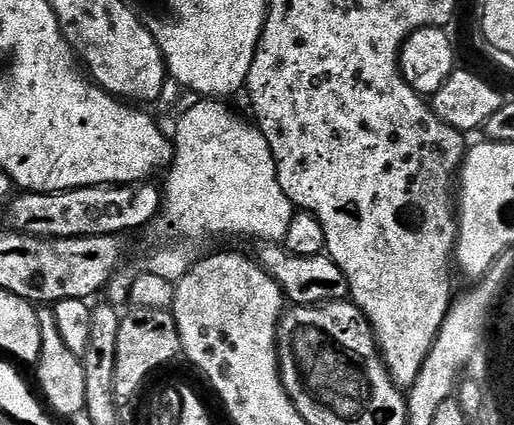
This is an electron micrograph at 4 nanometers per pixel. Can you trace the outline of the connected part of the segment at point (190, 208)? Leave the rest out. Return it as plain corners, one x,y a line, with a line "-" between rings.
197,99
193,106
182,115
177,121
177,130
172,130
171,140
173,147
173,163
167,170
169,176
169,186
163,189
163,204
161,212
158,213
156,219
151,222
151,230
153,229
153,237
157,240
157,246
150,251
145,257
144,272
151,275
159,275
159,279
164,281
178,282
183,279
183,275
187,275
187,271
191,271
191,267
196,261
206,256
207,248
205,245
212,243
216,237
254,237
257,243
281,243
284,242
285,236
290,230
291,221
295,214
295,206
293,200
285,194
283,187
279,183
279,175
277,174
277,161
273,157
271,147
267,143
265,136
261,134
261,130
257,128
252,120
244,121
235,110
221,99

